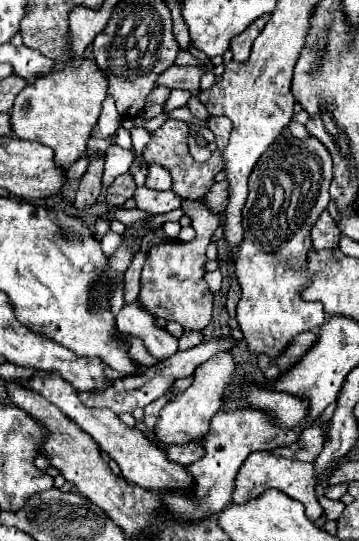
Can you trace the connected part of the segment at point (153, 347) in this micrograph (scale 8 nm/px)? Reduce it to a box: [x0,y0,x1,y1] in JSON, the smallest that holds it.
[116,300,178,360]

